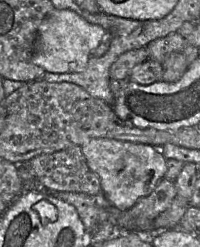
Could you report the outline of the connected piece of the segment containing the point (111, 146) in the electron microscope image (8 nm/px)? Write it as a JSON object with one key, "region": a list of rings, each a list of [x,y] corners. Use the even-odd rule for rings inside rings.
{"region":[[[93,138],[82,146],[82,151],[89,168],[95,172],[100,179],[104,196],[114,207],[121,211],[132,208],[139,200],[149,195],[160,180],[165,177],[167,171],[167,159],[161,150],[145,143],[109,138]]]}

